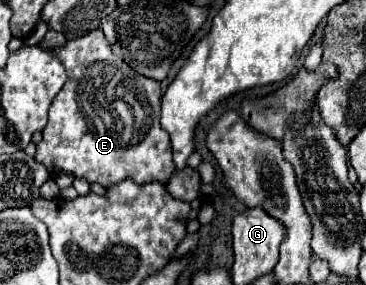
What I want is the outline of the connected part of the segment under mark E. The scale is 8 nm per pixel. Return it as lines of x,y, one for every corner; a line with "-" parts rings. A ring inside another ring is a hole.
93,30
83,38
65,42
63,46
53,48
55,56
67,70
67,82
61,92
55,96
49,108
49,122
43,128
43,138
37,144
35,160
45,164
51,174
67,172
89,182
99,182
103,188
111,188
121,180
131,178
137,184
159,182
165,184
173,174
173,154
169,146
167,132
159,126
161,118
161,86
157,80
135,74
121,58
117,58
101,30

